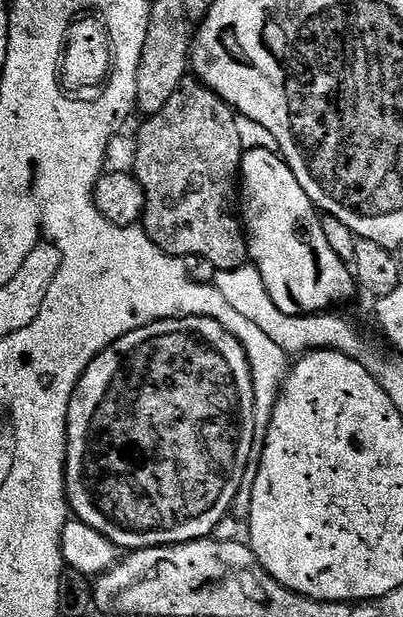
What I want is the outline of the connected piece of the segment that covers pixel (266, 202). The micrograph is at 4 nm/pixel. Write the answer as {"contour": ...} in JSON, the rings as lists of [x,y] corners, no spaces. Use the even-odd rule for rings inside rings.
{"contour":[[[246,148],[241,155],[239,209],[249,242],[249,261],[263,275],[263,287],[279,311],[299,315],[336,310],[336,305],[353,297],[354,270],[327,243],[320,226],[322,214],[299,187],[285,158],[269,149]]]}

